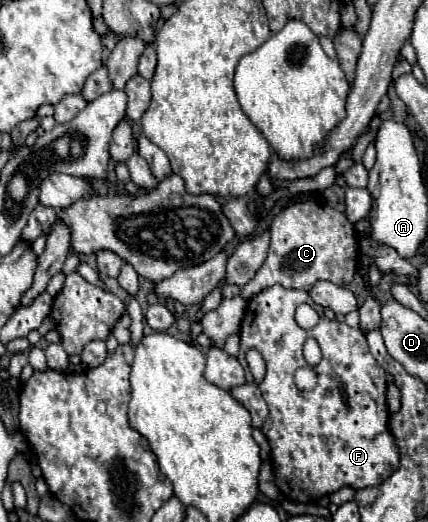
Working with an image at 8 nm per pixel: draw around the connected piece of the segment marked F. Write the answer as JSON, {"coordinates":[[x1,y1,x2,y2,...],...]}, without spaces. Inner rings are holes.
{"coordinates":[[279,284,265,288,257,296,253,296,247,304,247,312,243,316,243,324,239,330,241,338,241,350,239,350,239,362,245,368,247,382,253,382,253,376,249,372,245,354,249,350,257,350,267,366,267,374,263,382,259,384,259,390,263,392,263,398,267,400,269,406,269,418,265,420,261,432,267,436,269,446,271,446,271,460,273,460,273,470,275,470,275,484,277,488,295,502,317,502,323,496,329,496,337,492,343,486,349,486,353,490,361,490,367,486,377,486,383,482,391,472,399,466,399,454,395,440,389,432,389,408,385,400,385,370,375,362,375,358,369,352,367,340,361,328,351,328,345,322,329,320,323,314,323,308,317,306,307,290,295,290,295,288,283,288],[299,304,309,304,317,314,319,314,319,324,311,330,303,330,295,322,295,308],[307,336,315,338,321,346,323,358,315,366,317,372,317,386,311,392,299,390,293,382,295,370,307,366,303,360,303,342],[339,386,345,388,349,394,347,402,339,394]]}

